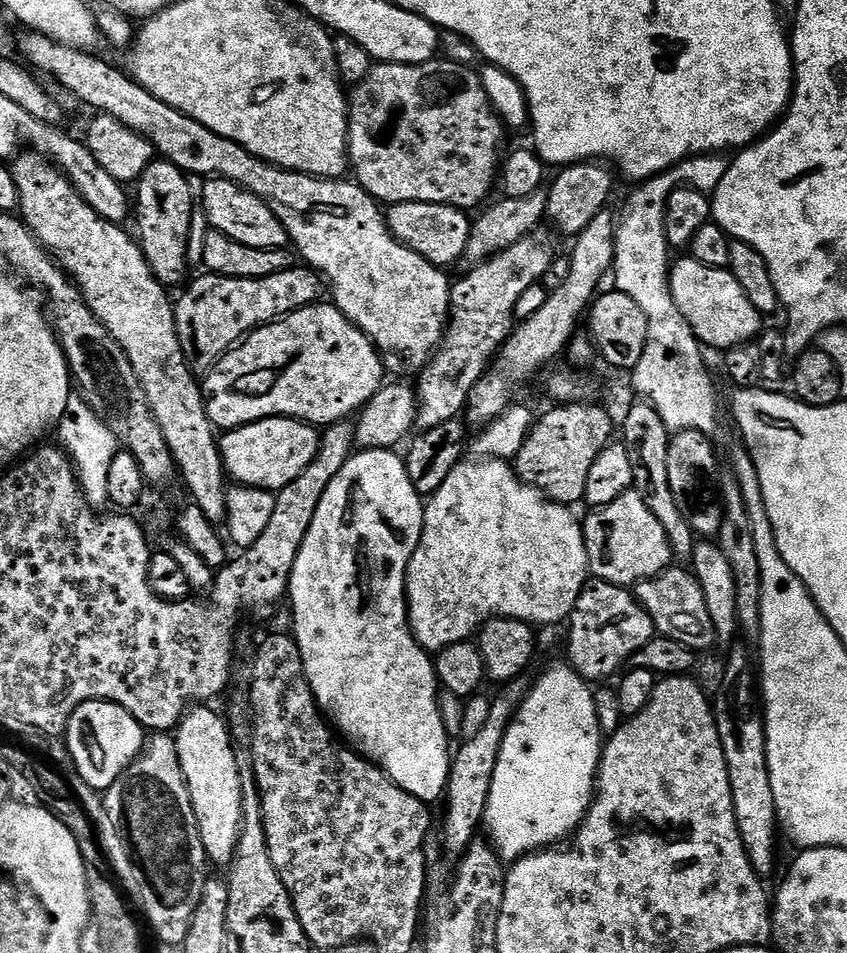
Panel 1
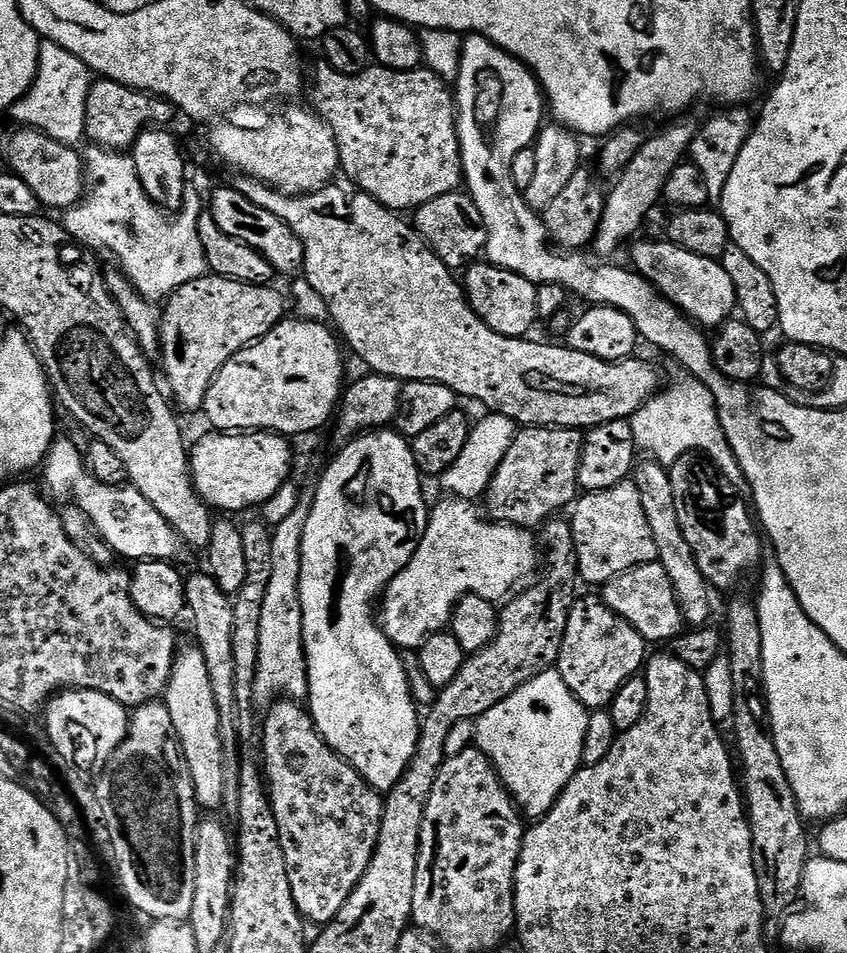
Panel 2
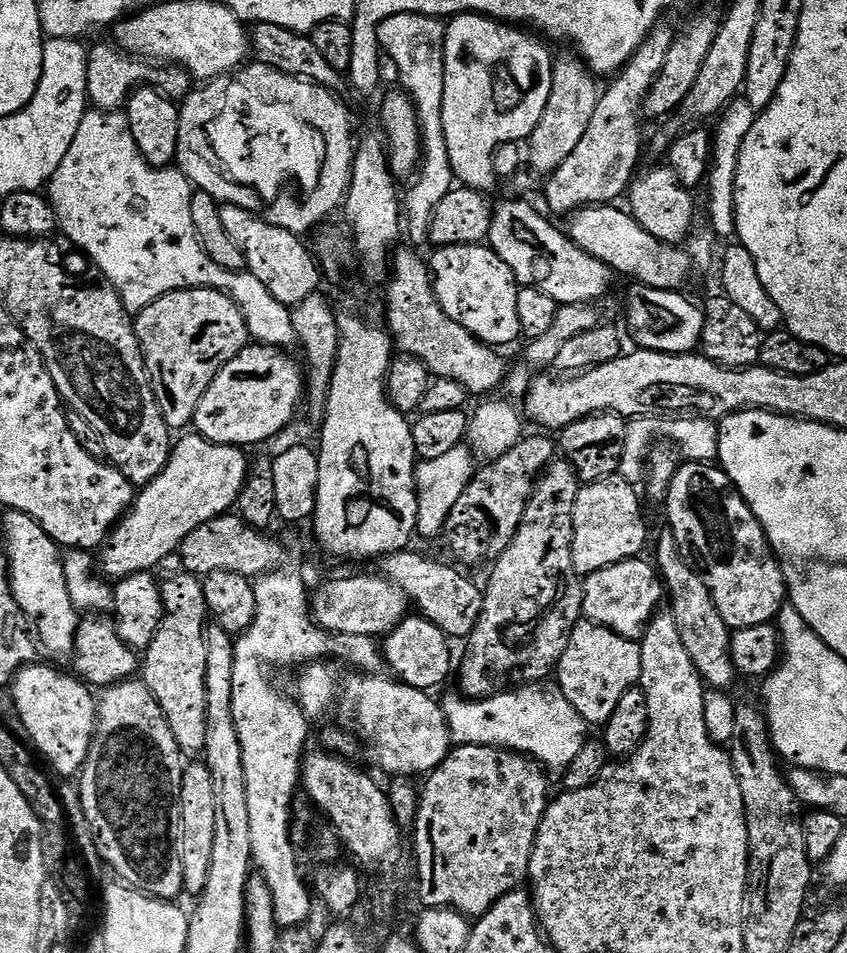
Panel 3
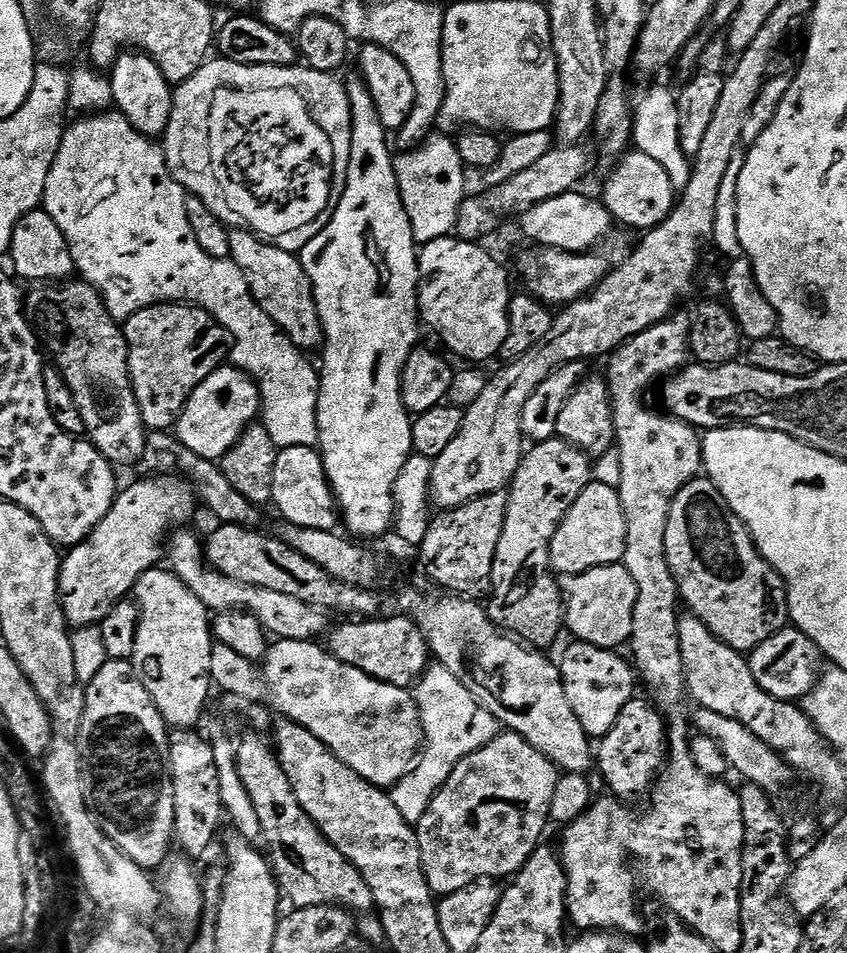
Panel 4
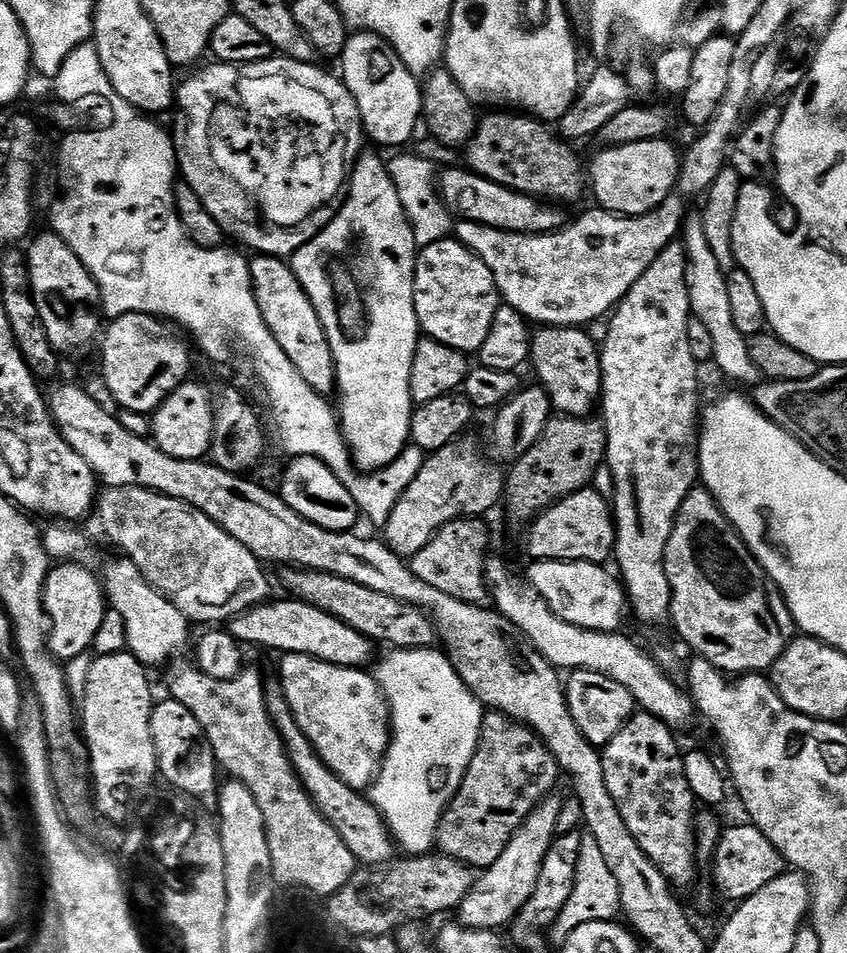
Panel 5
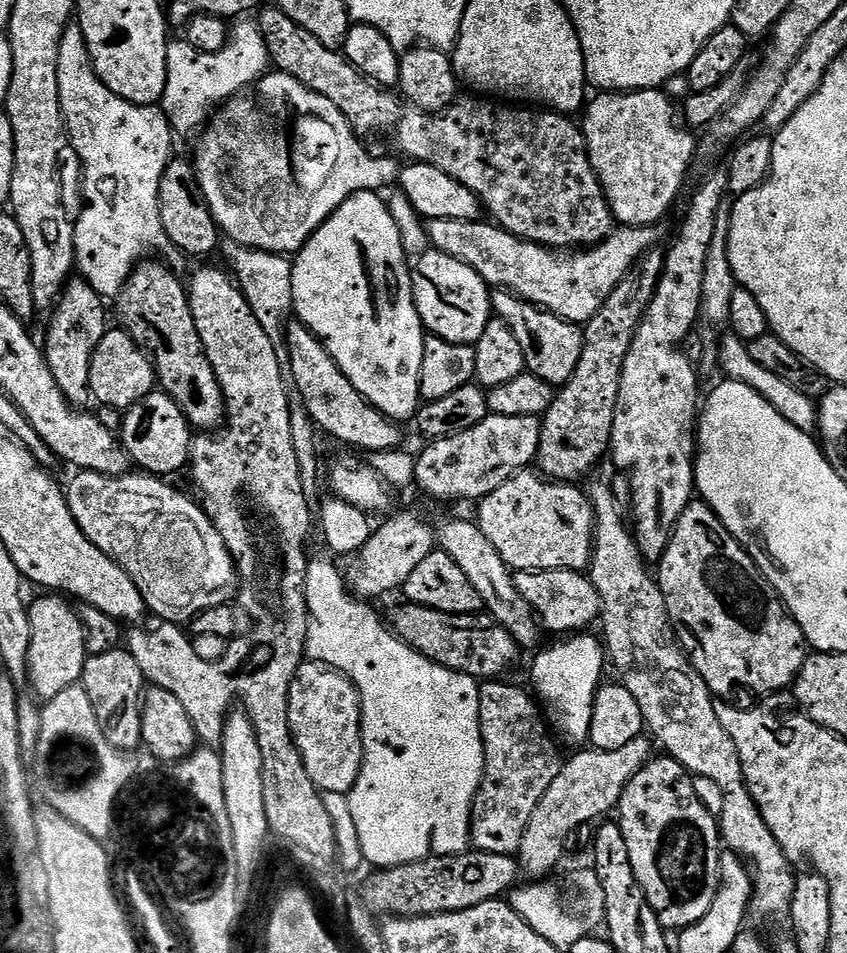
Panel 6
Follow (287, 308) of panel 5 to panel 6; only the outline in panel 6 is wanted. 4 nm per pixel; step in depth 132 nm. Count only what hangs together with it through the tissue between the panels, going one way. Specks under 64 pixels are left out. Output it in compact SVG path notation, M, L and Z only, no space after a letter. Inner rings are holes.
M289 323L286 328L287 344L286 368L290 373L291 383L294 388L296 383L301 396L299 399L308 411L309 419L323 435L325 432L352 448L361 448L365 454L390 452L401 447L401 425L382 415L365 396L354 390L350 378L342 374L332 355L324 348L323 342L306 325Z

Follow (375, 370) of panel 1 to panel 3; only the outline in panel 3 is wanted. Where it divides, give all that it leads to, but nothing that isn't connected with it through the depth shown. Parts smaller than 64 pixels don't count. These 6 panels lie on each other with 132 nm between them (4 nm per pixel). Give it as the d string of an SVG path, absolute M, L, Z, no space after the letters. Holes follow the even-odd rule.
M253 343L246 347L218 370L214 382L202 394L202 402L198 402L198 410L194 417L194 428L201 436L205 436L211 444L230 444L233 446L249 446L255 444L260 446L264 440L271 436L278 435L287 429L295 418L296 411L301 411L302 401L306 395L306 376L302 371L301 365L296 365L288 357L287 351L275 346L265 346Z

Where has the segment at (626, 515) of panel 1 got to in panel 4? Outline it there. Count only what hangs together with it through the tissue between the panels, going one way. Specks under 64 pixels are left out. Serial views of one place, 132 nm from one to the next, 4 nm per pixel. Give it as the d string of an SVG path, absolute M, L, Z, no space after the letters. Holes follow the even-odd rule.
M595 482L588 484L582 494L578 494L578 502L570 506L566 518L558 526L552 539L552 566L561 577L577 576L591 568L621 563L626 554L626 514L622 510L622 498L619 491L610 486L602 486Z

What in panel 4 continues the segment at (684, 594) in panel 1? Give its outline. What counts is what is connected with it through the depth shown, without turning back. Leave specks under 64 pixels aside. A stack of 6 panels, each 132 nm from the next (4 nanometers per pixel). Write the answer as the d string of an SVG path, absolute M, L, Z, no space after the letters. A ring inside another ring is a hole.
M623 563L607 564L586 570L562 580L564 594L564 626L581 644L620 650L631 641L634 630L634 602L638 602L638 586Z

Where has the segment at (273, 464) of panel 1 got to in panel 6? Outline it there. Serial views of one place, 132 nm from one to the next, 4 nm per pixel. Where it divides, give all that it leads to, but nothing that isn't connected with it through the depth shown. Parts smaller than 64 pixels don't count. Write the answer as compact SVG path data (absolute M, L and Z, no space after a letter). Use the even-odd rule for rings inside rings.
M44 594L41 600L36 600L33 604L31 601L28 608L32 631L28 656L28 678L31 691L37 697L44 696L45 701L52 700L62 690L66 690L83 677L84 662L89 655L84 623L80 621L77 609L71 608L67 602L69 603L63 595Z

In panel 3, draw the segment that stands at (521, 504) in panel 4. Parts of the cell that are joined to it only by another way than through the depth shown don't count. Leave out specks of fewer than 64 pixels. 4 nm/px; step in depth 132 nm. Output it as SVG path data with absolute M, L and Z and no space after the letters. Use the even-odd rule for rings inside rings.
M563 458L553 459L552 463L540 473L539 480L536 481L536 489L532 491L530 502L522 514L522 522L510 542L510 546L491 565L492 573L488 576L488 588L483 589L484 601L482 602L482 614L478 618L478 626L474 626L472 635L467 637L468 653L464 656L464 661L459 661L458 676L460 672L460 688L469 700L487 700L489 696L497 695L496 680L508 680L511 676L525 676L528 682L544 682L547 676L551 677L555 673L556 667L560 665L562 654L566 650L566 642L570 642L570 634L576 629L577 624L582 619L584 610L584 586L582 577L574 570L574 558L572 557L572 535L574 534L574 502L578 498L582 485L576 476L571 464Z

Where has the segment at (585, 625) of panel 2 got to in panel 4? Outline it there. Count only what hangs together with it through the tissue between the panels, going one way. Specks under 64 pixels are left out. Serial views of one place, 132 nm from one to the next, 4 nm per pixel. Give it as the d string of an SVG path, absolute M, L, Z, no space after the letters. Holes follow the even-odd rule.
M572 642L572 645L565 650L564 657L559 657L558 667L562 686L566 690L566 699L570 701L570 707L573 708L578 722L582 722L582 730L586 730L589 738L599 738L607 734L610 726L614 726L614 722L618 722L618 714L622 714L622 706L626 706L626 702L630 702L637 695L637 673L634 671L633 665L627 659L624 661L620 655L619 651L611 648L599 648L593 644Z

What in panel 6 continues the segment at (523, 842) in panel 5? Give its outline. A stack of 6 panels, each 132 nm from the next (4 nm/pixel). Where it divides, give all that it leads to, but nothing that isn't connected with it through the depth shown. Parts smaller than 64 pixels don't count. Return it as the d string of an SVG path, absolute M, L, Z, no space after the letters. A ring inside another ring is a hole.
M641 738L634 742L626 742L622 750L598 752L580 750L573 760L563 761L558 778L550 782L546 794L538 802L534 814L530 814L530 822L522 834L518 864L528 878L544 878L547 872L556 868L564 847L568 844L568 835L575 828L588 824L591 820L599 821L603 812L608 812L619 805L622 790L630 782L630 778L642 770L642 766L653 759L654 744L651 739Z

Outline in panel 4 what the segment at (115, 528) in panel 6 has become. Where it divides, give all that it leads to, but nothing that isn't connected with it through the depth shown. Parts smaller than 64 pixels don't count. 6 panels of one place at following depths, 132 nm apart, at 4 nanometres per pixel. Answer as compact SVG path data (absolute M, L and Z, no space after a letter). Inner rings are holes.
M183 532L179 533L181 536L176 541L173 539L167 545L167 567L179 580L186 582L190 591L213 613L233 610L249 612L254 614L254 618L258 618L258 622L262 622L264 631L269 637L281 640L315 641L329 631L330 616L323 608L315 608L306 602L298 602L298 598L290 598L290 594L278 594L274 590L243 584L234 578L222 575L215 568L206 566L206 548L202 540L199 540L192 532Z

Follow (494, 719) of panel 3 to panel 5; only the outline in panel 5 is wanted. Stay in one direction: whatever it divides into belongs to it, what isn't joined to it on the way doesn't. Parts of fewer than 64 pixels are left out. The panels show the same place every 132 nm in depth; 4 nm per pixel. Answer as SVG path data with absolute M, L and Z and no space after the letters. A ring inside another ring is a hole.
M406 648L392 650L387 654L389 656L380 665L375 665L374 675L380 683L384 697L388 699L392 739L388 741L388 752L371 785L370 799L388 823L388 831L391 832L393 841L405 853L423 856L433 851L436 828L440 825L442 814L460 788L460 783L464 781L468 763L474 758L476 747L480 745L480 731L486 708L468 689L466 682L462 682L443 651Z

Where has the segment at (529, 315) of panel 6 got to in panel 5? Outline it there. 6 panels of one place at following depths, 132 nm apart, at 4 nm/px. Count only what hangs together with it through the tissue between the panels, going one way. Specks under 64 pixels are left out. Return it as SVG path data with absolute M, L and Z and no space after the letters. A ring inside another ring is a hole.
M540 326L532 332L530 368L536 371L539 387L550 398L561 416L588 418L602 400L602 366L597 341L587 336L583 327L553 328Z

